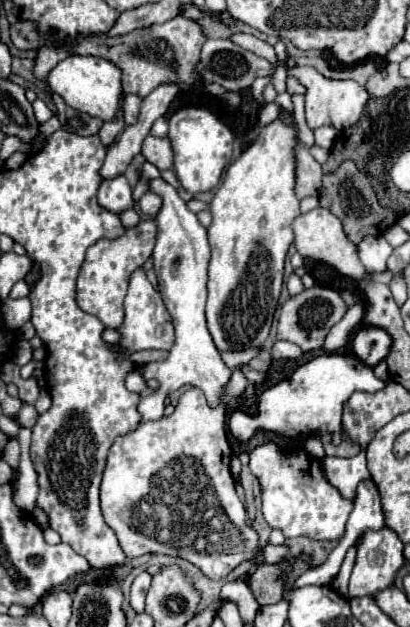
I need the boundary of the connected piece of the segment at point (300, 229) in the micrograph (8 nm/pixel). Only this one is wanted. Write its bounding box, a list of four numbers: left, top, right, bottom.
[291,208,365,280]

